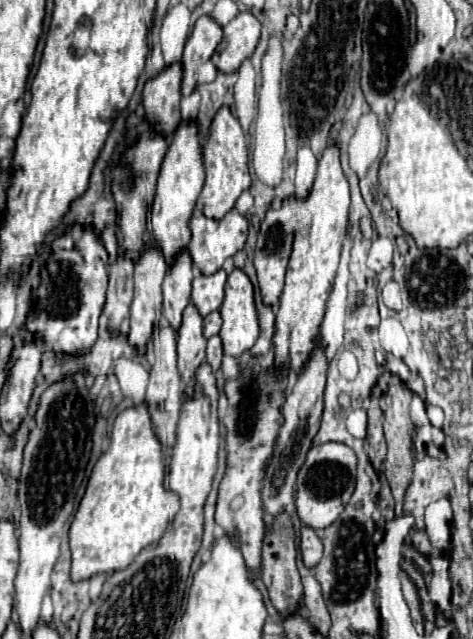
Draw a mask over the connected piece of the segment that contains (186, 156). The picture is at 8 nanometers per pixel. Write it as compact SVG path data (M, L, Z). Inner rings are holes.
M194 123L180 125L170 141L168 153L164 157L160 177L158 177L158 189L154 197L154 205L150 211L150 241L166 253L166 263L170 267L170 261L182 253L182 249L188 247L190 241L190 229L188 221L192 217L196 199L204 185L204 165L202 165L202 149L198 141L198 127Z

